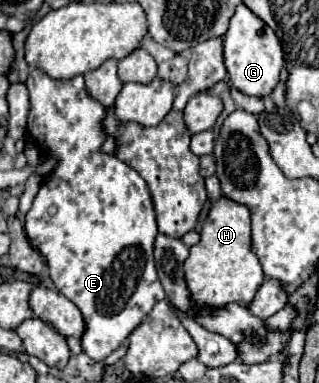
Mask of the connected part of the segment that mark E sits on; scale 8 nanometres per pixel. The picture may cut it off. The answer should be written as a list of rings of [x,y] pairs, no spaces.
[[[30,69],[26,83],[32,103],[28,133],[58,159],[56,169],[44,179],[32,209],[26,213],[28,241],[46,257],[50,279],[56,289],[80,309],[86,323],[80,339],[84,353],[94,361],[102,361],[126,341],[126,337],[152,311],[156,301],[166,297],[152,257],[154,237],[158,233],[156,213],[146,181],[114,155],[100,153],[100,145],[104,141],[104,107],[90,97],[84,77],[78,75],[70,81],[56,81],[38,69]]]

